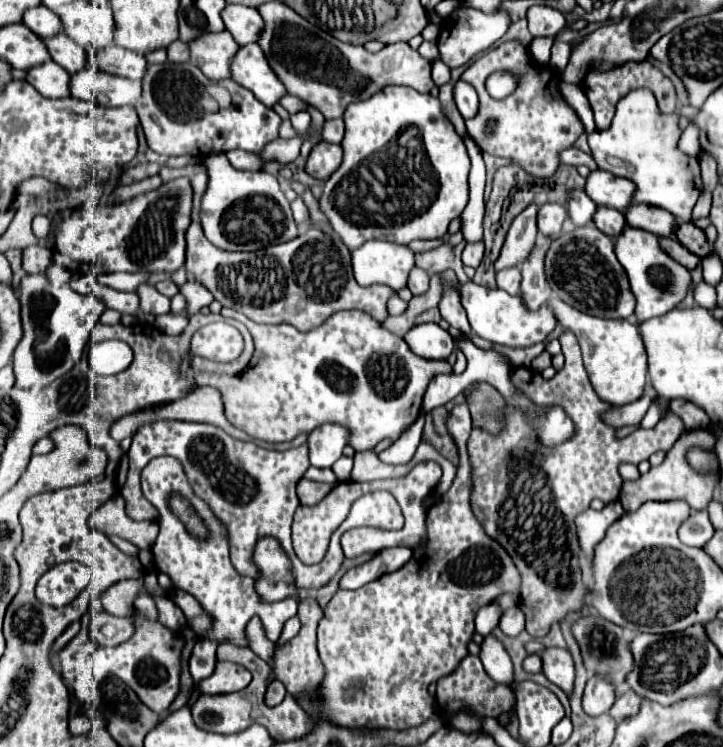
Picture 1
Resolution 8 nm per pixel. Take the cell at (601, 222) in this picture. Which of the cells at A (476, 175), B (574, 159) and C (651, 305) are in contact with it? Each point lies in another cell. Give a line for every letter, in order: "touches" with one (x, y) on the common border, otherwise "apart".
A: apart
B: apart
C: touches (621, 232)

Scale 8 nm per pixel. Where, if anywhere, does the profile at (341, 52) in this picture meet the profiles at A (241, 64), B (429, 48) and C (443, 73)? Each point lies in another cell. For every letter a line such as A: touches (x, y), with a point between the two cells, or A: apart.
A: touches (271, 68)
B: touches (423, 57)
C: touches (431, 74)

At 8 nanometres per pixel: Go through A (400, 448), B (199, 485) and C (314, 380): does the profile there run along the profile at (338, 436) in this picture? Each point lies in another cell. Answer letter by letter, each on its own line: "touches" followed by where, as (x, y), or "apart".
A: apart
B: touches (308, 453)
C: touches (335, 423)

